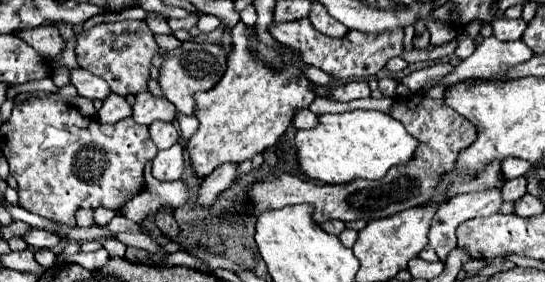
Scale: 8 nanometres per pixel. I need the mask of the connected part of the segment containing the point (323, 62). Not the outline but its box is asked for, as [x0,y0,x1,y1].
[269,18,457,80]

